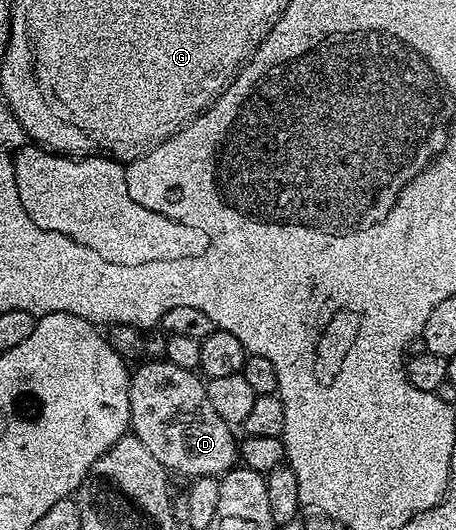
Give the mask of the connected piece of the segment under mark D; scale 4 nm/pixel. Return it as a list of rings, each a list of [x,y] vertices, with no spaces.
[[[165,359],[143,360],[130,374],[128,403],[129,432],[140,439],[171,474],[179,473],[189,479],[221,478],[239,464],[235,430],[216,415],[208,400],[206,381],[195,370],[176,367],[176,363]]]

